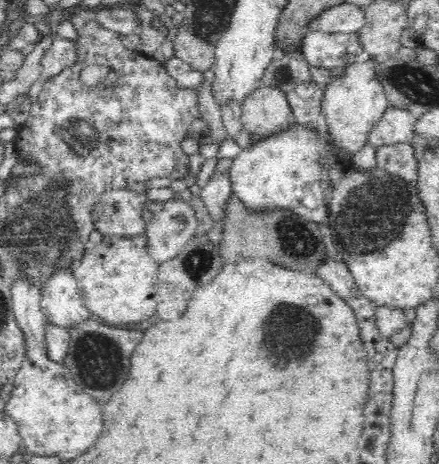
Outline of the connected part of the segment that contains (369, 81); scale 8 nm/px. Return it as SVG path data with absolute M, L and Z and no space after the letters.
M371 58L364 63L354 63L346 67L346 72L342 76L332 79L330 84L324 86L325 93L321 104L323 111L323 125L332 144L337 151L344 150L346 154L356 154L367 142L373 126L383 117L386 109L389 107L389 100L385 95L384 89L375 74L375 64L378 59Z

